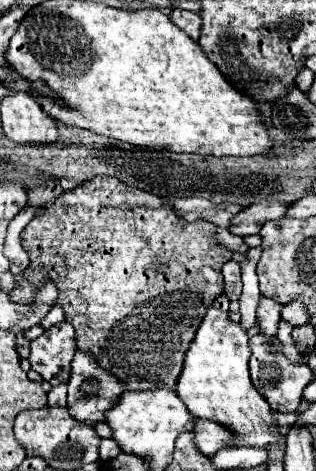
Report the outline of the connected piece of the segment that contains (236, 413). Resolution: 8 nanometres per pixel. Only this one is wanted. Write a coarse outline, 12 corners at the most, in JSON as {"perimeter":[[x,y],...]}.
{"perimeter":[[210,305],[176,393],[232,445],[282,437],[250,381],[248,331]]}

